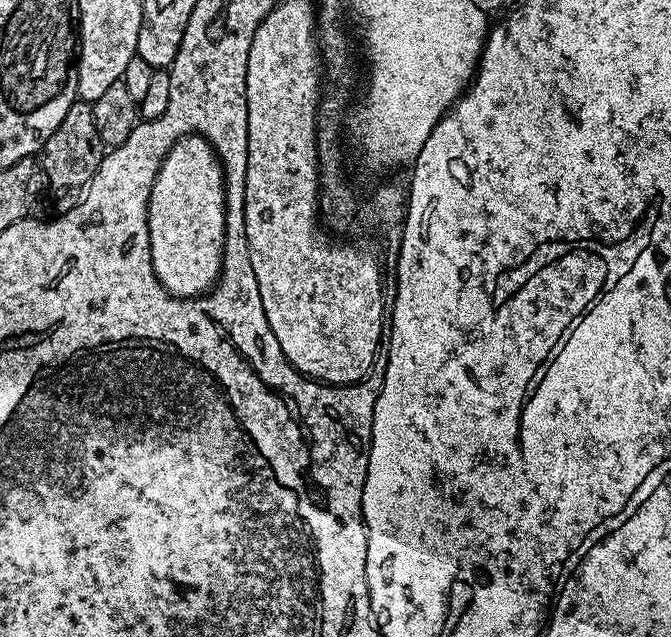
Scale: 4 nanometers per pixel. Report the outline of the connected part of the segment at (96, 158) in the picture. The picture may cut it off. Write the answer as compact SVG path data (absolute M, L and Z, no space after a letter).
M77 102L66 110L66 118L58 125L58 130L50 134L50 138L42 149L44 178L49 189L56 192L76 192L87 188L92 175L104 161L106 146L98 138L98 126L94 126L94 114L91 103Z

